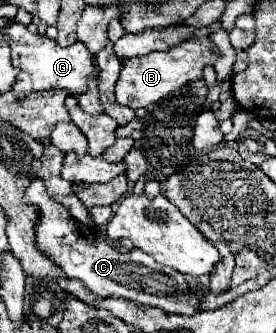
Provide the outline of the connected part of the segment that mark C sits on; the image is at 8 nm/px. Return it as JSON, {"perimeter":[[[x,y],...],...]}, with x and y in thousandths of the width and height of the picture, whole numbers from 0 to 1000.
{"perimeter":[[[123,538],[87,580],[87,610],[123,616],[138,634],[130,664],[130,748],[167,766],[188,790],[203,790],[239,832],[290,838],[326,874],[355,892],[442,892],[457,904],[486,904],[500,916],[580,922],[609,940],[638,946],[703,946],[717,940],[717,886],[688,874],[681,844],[659,820],[587,802],[558,784],[551,766],[514,748],[478,748],[464,760],[435,760],[413,736],[384,730],[355,700],[275,664],[232,616],[181,598],[152,538]]]}

